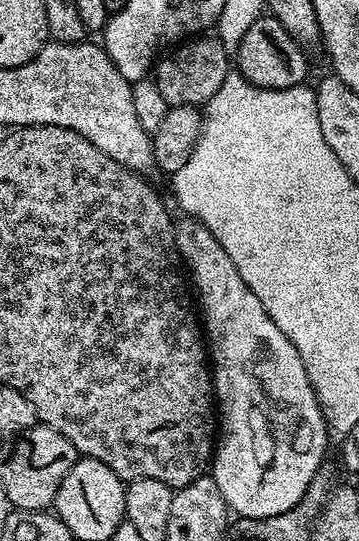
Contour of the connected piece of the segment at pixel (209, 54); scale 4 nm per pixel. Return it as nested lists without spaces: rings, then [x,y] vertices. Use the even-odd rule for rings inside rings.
[[[196,36],[177,45],[175,49],[165,53],[155,63],[154,80],[158,84],[158,92],[162,92],[162,96],[168,101],[169,106],[200,108],[212,99],[214,92],[218,92],[218,88],[222,88],[222,80],[226,80],[229,72],[229,47],[225,46],[219,37]]]

